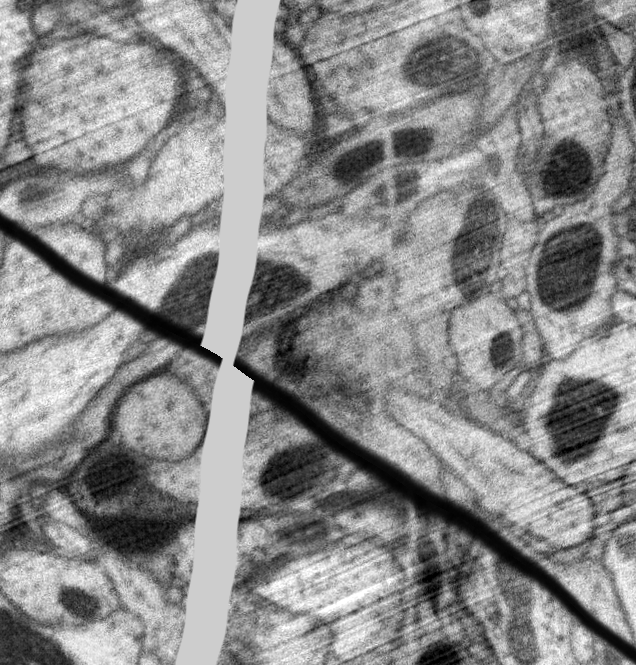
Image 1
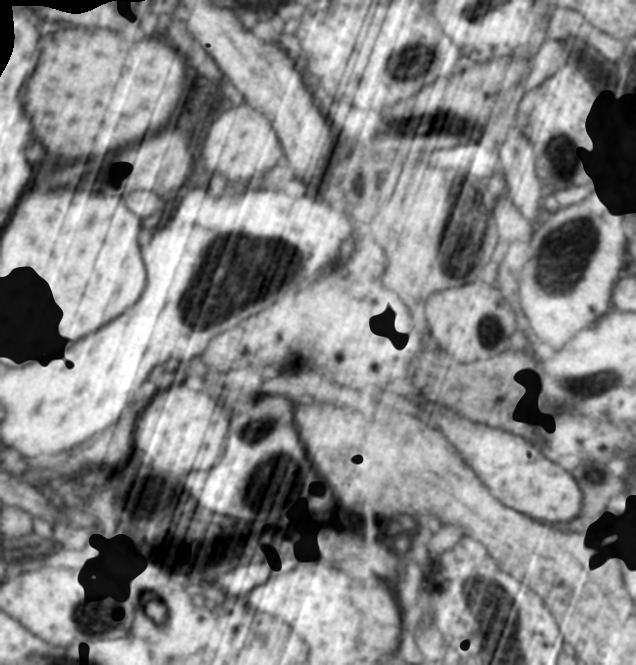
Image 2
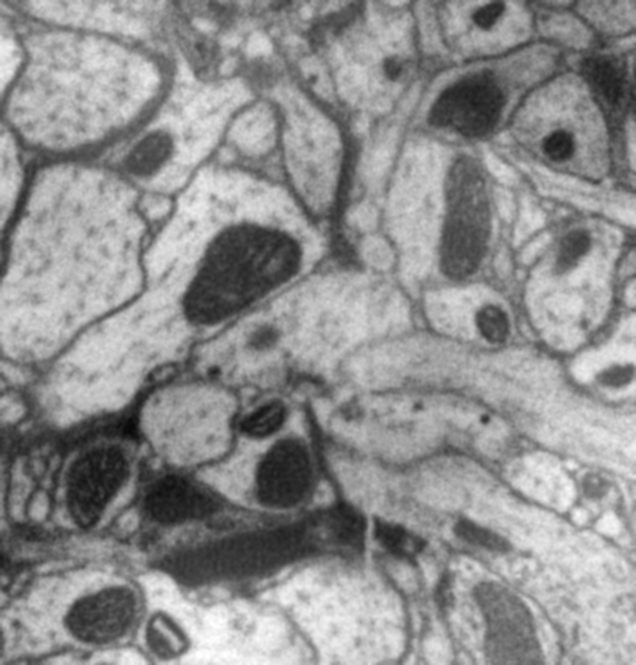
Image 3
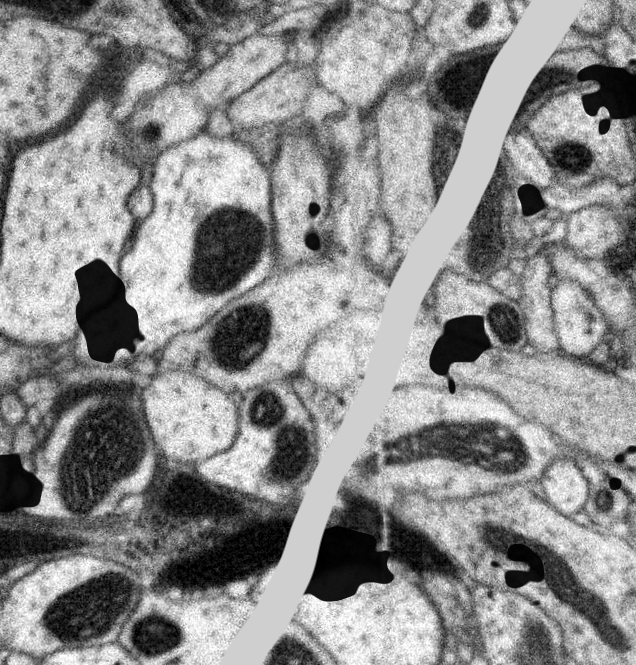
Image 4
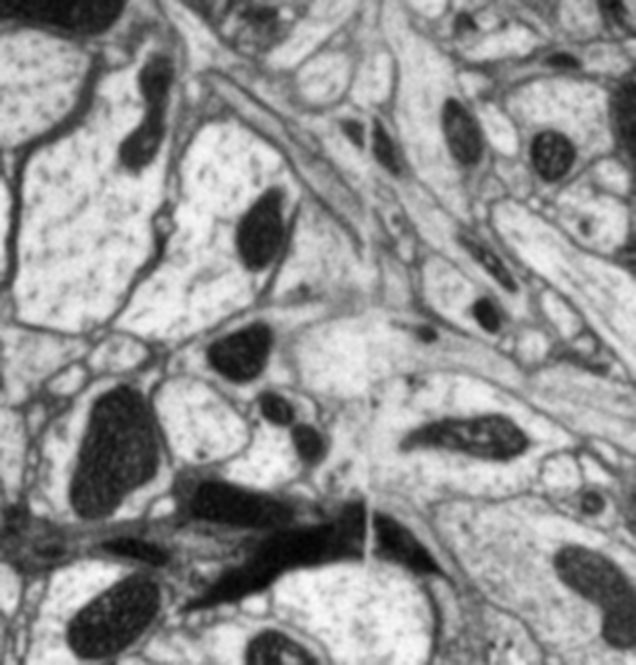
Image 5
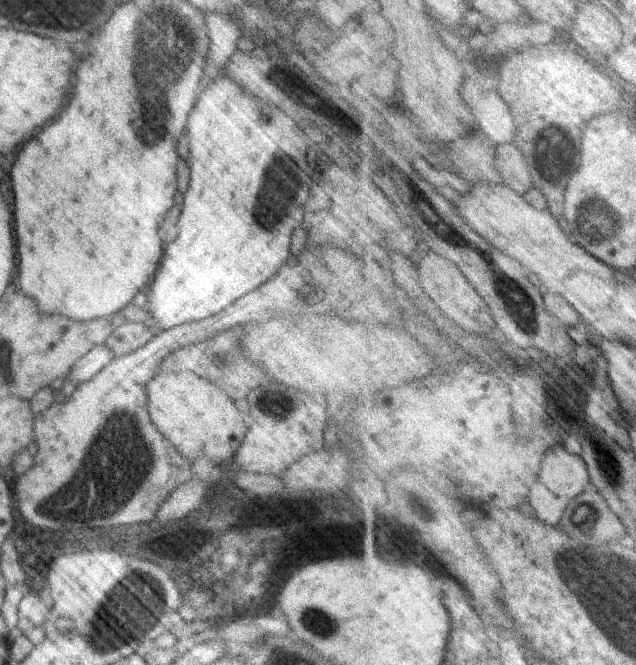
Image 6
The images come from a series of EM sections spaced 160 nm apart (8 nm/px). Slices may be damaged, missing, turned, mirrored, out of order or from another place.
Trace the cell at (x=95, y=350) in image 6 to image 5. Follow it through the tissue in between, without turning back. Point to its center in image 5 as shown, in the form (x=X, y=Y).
(x=66, y=383)

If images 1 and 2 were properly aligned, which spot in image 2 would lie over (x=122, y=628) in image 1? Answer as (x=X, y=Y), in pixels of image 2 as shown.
(x=133, y=637)

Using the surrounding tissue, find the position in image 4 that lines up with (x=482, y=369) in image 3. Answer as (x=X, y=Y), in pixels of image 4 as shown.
(x=493, y=374)

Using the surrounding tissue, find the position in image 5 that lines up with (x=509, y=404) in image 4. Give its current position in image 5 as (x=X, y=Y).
(x=499, y=399)

